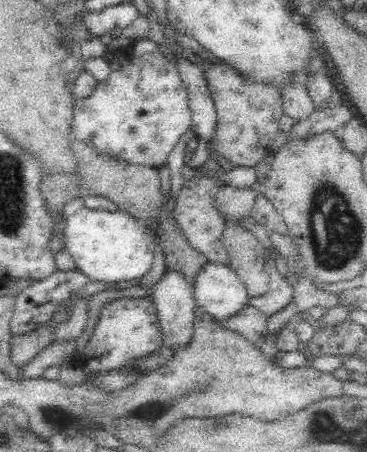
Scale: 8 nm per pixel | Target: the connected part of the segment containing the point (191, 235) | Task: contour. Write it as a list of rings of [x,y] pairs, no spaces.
[[[191,179],[182,187],[174,209],[173,217],[180,228],[185,231],[189,244],[203,253],[211,262],[218,266],[230,266],[228,250],[221,244],[219,236],[225,220],[211,205],[210,197],[218,190],[218,184],[211,179]]]

